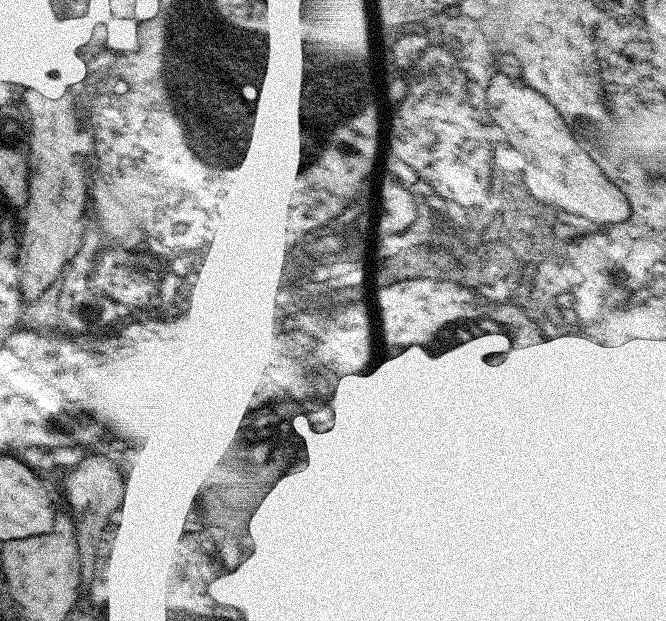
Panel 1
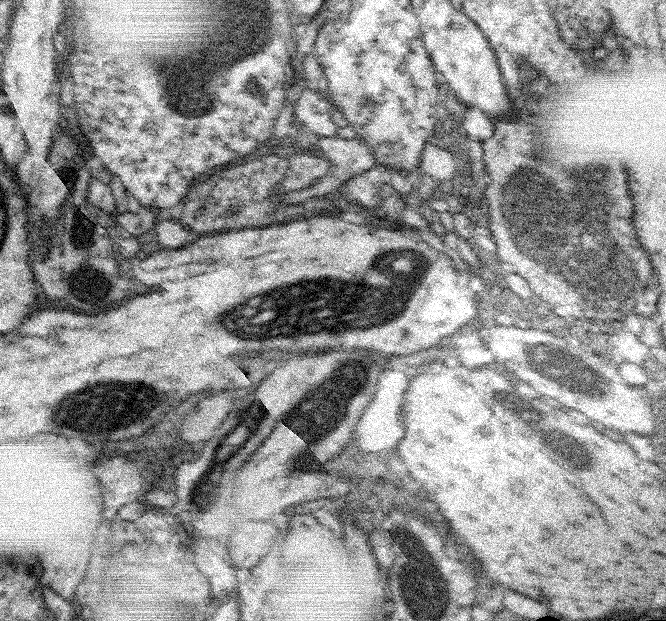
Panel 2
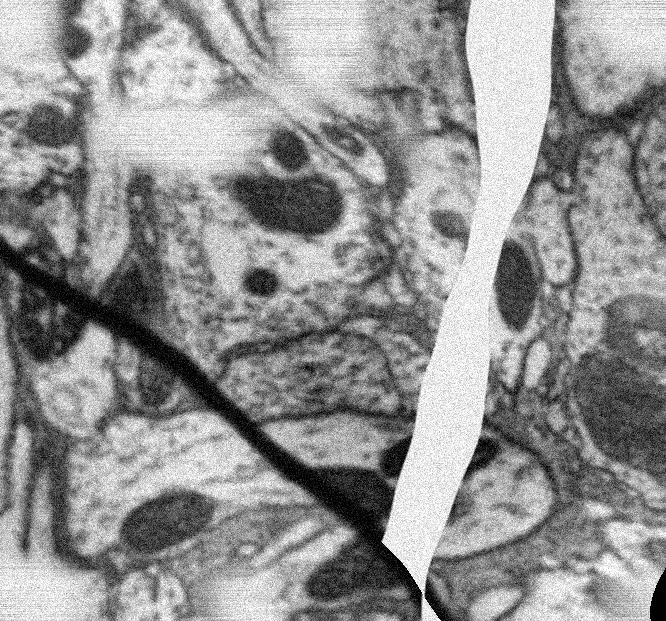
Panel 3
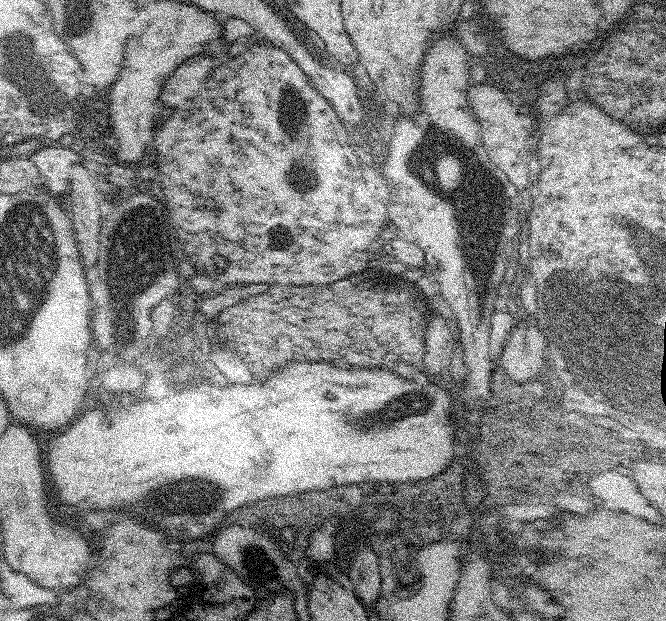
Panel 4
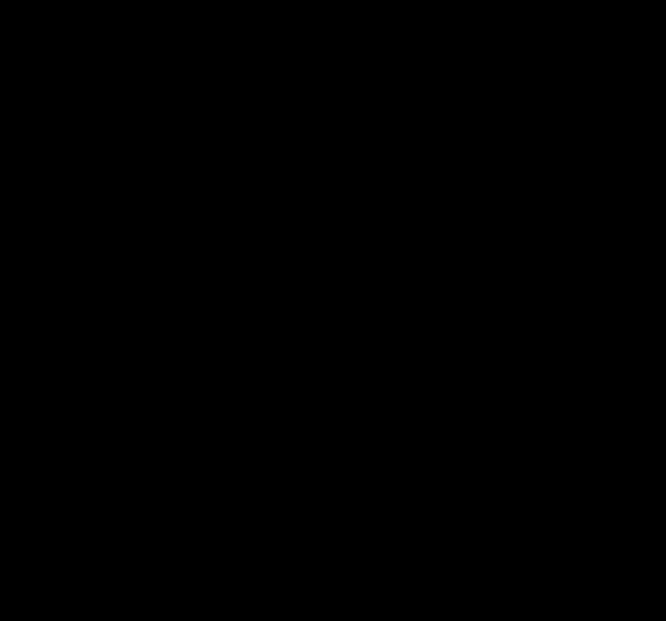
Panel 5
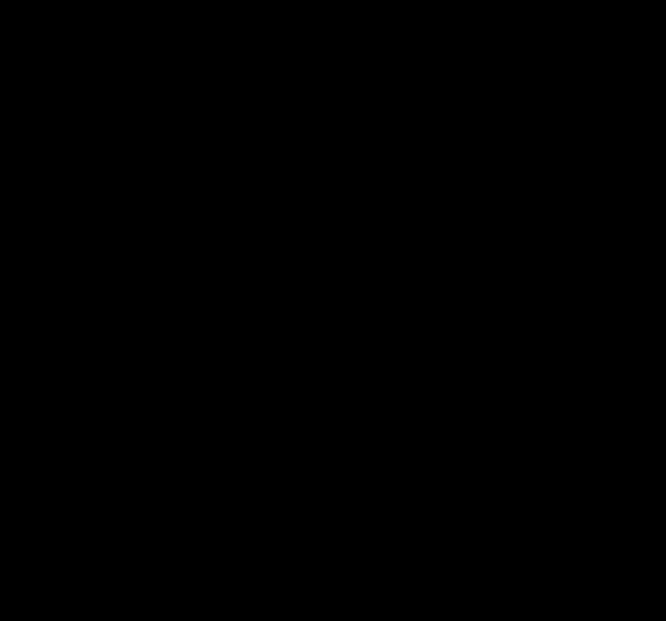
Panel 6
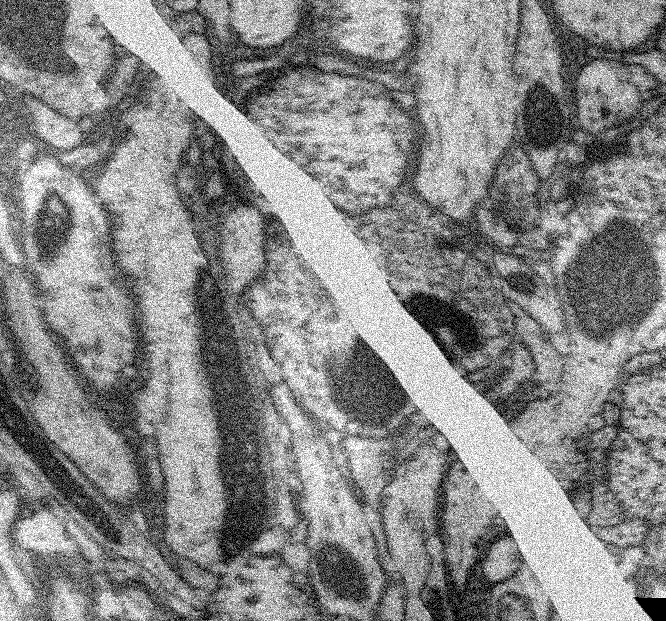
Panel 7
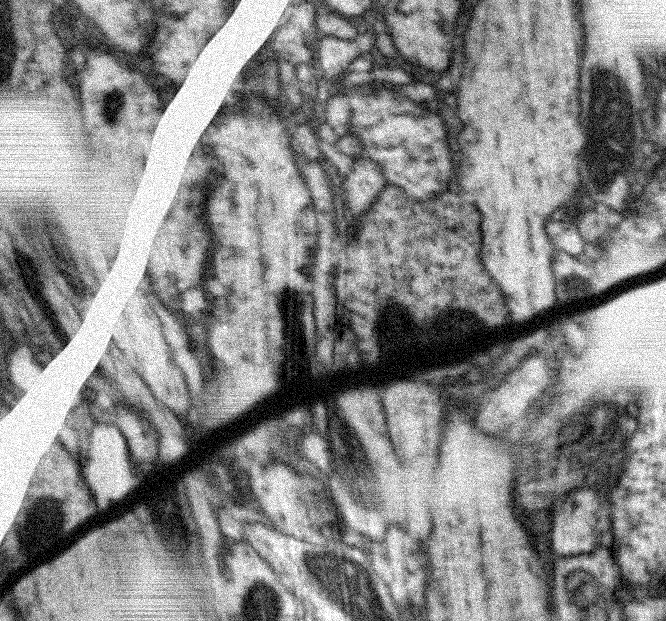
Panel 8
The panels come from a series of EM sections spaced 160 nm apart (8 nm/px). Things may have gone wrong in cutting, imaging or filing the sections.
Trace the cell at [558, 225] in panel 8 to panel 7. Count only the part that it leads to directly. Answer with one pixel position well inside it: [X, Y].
[504, 235]

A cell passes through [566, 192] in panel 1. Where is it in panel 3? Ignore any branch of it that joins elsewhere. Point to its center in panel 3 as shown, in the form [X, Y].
[558, 256]

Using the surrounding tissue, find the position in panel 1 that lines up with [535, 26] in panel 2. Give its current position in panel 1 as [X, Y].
[615, 107]

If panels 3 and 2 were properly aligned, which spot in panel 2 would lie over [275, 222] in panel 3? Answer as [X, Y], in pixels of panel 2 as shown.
[216, 53]

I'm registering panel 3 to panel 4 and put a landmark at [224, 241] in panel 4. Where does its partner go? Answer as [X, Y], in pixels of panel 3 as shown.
[229, 289]

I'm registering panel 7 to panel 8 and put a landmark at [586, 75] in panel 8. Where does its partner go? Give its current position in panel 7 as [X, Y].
[523, 65]

